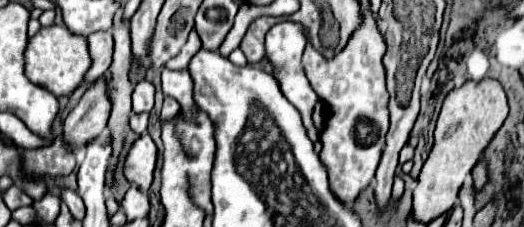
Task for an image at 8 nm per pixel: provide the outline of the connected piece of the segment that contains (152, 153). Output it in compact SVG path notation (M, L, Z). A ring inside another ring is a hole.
M143 134L125 160L125 178L141 190L149 190L157 166L157 146L149 134Z

